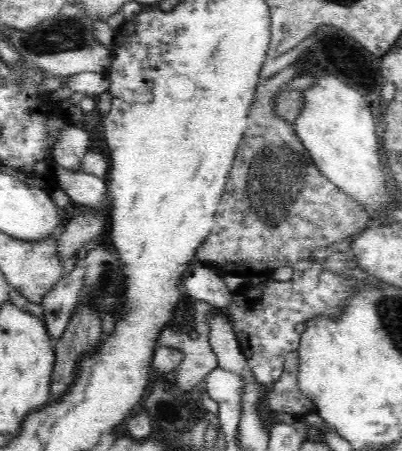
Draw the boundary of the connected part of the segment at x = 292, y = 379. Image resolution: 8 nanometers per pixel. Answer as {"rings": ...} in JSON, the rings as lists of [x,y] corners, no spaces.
{"rings":[[[299,352],[288,353],[282,375],[271,385],[266,386],[266,405],[272,412],[290,413],[295,417],[314,412],[314,403],[308,400],[298,388]]]}

